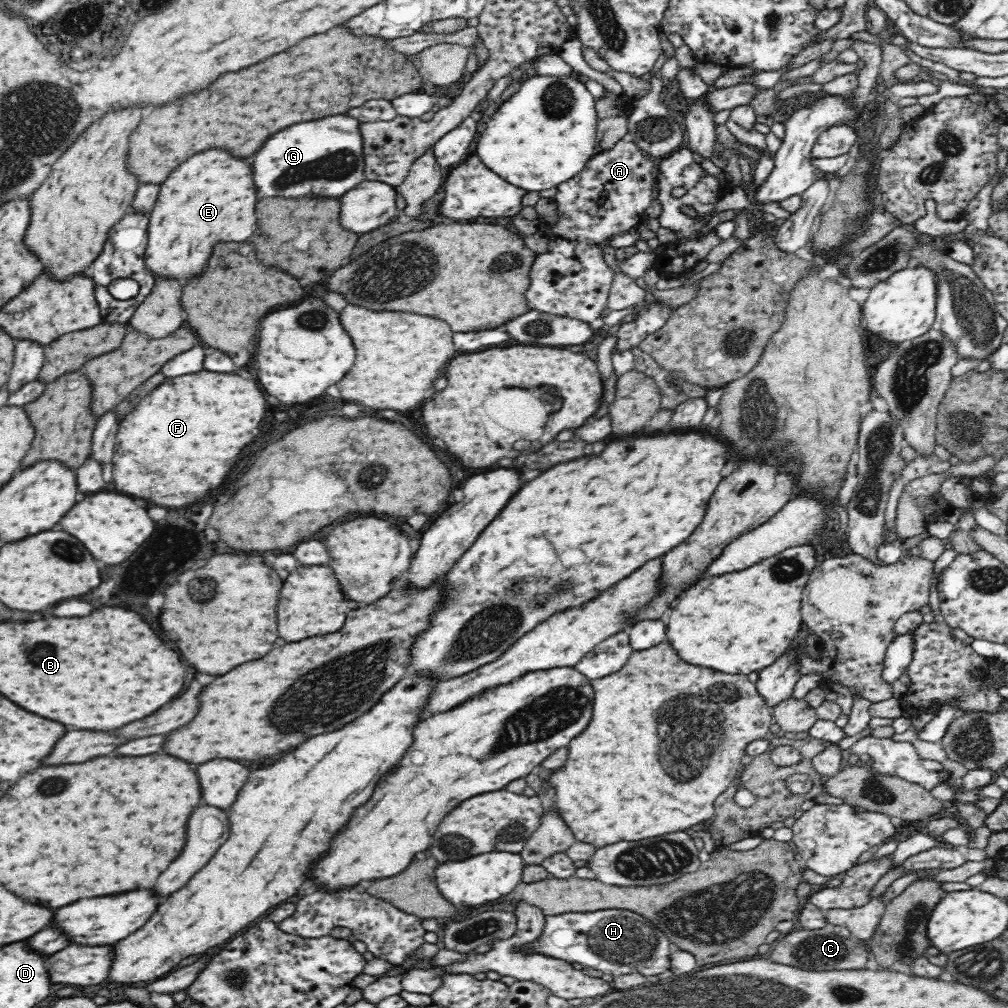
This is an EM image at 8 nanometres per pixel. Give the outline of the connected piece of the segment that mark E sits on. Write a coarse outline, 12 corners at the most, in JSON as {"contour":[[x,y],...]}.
{"contour":[[198,152],[161,183],[146,264],[180,284],[257,228],[250,164]]}

